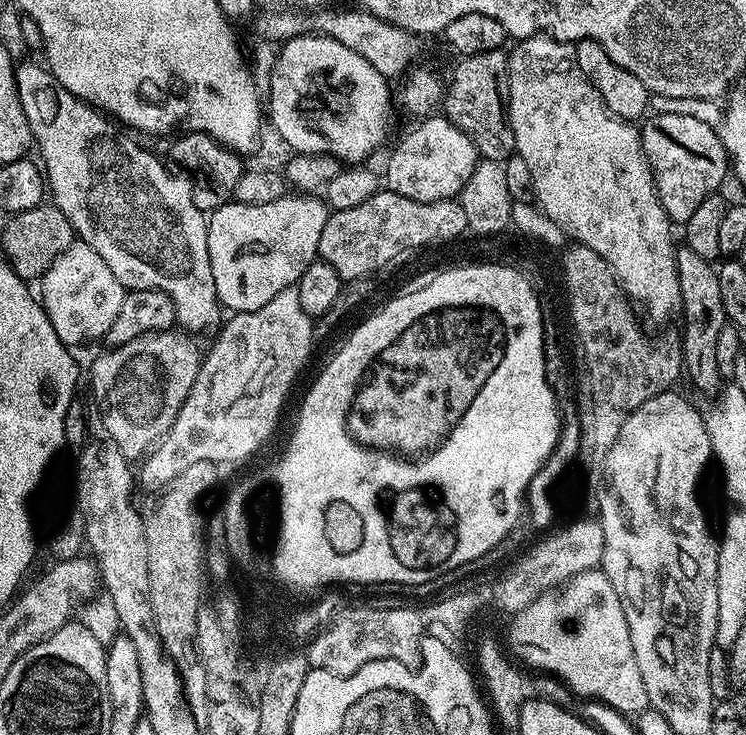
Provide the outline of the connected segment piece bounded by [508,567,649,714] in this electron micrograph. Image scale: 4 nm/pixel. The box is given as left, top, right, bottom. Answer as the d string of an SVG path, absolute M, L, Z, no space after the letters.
M599 567L578 573L559 590L542 595L513 615L510 622L512 629L508 632L508 640L513 650L529 664L524 663L529 669L551 674L563 681L577 697L611 705L623 714L635 714L649 707L646 686L642 686L642 674L638 674L634 646L630 642L630 626L626 626L626 610L622 610L618 590L614 590L610 578L606 578Z

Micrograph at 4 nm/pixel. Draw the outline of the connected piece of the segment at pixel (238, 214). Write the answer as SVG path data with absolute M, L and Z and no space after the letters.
M285 194L278 202L266 206L229 202L208 216L214 290L218 290L221 305L229 313L249 312L266 306L270 298L295 286L306 266L318 259L318 238L322 238L322 226L326 226L330 212L317 200Z

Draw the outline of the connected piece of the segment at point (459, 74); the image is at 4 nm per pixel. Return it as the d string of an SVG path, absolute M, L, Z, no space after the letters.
M490 50L486 54L463 57L459 63L452 72L452 84L450 80L444 94L443 115L474 142L483 159L503 162L516 151L512 127L508 125L506 96L502 91L502 82L508 79L508 52Z

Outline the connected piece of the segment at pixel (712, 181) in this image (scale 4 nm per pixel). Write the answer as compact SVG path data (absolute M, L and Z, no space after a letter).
M680 112L651 116L643 121L640 141L666 214L674 222L683 222L694 214L694 210L698 210L698 206L702 206L707 196L721 191L720 183L730 172L730 157L721 133L717 129L715 132L706 121L696 116L683 116Z

